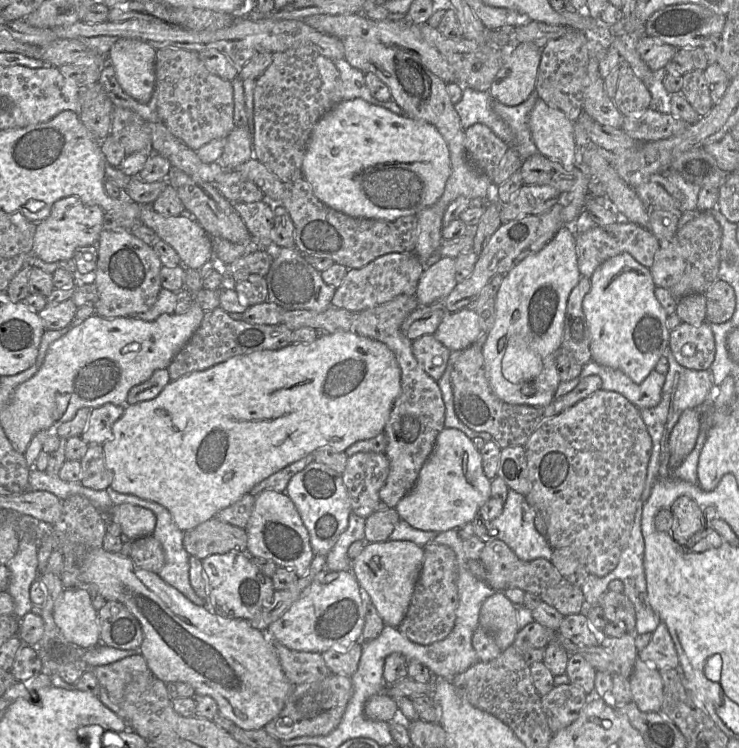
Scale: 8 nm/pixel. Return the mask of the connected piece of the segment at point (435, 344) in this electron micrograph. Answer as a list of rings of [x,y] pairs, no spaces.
[[[423,335],[412,341],[412,352],[424,371],[438,381],[444,374],[451,350],[434,335]]]

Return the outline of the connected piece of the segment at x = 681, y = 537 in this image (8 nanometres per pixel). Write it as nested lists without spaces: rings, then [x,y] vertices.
[[[688,496],[678,497],[672,505],[673,525],[671,537],[678,544],[687,544],[706,522],[703,512]]]

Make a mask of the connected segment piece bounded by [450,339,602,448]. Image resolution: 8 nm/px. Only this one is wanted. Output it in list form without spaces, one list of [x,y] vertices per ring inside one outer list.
[[[478,339],[461,351],[451,372],[454,410],[460,421],[477,432],[488,432],[500,448],[524,446],[532,433],[544,421],[562,413],[579,401],[602,390],[602,380],[598,375],[580,379],[569,393],[554,399],[544,407],[509,404],[499,399],[492,391],[485,375],[482,339]]]

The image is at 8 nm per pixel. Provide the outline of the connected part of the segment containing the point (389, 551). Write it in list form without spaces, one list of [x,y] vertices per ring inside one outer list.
[[[385,541],[367,543],[362,552],[352,560],[352,573],[359,585],[371,597],[373,605],[386,625],[398,628],[408,611],[415,584],[419,578],[424,560],[424,548],[412,541]]]

